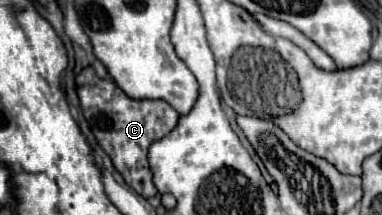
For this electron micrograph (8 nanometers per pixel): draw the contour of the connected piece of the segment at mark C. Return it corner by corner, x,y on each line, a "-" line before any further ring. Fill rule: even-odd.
87,66
77,74
75,88
79,96
79,104
85,120
99,146
113,160
115,170
123,176
123,180
143,198
151,198
157,194
153,184
153,172
147,160
147,150
153,142
167,136
179,122
179,114
163,100
133,100
129,98
115,82
103,80
95,74
93,66

